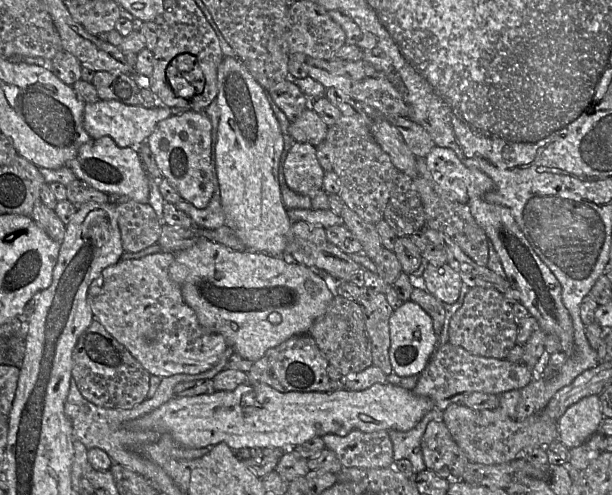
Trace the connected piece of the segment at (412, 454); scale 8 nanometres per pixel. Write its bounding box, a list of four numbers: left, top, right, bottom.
[389,408,443,474]

